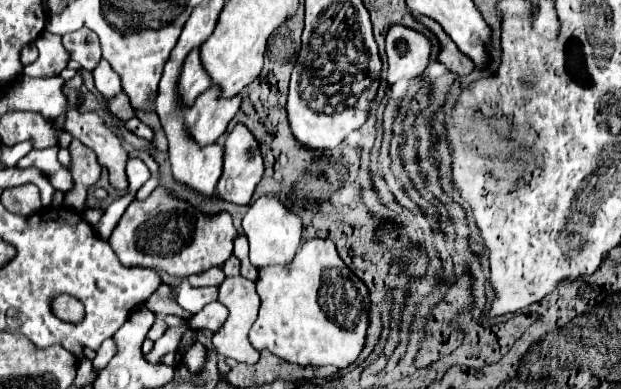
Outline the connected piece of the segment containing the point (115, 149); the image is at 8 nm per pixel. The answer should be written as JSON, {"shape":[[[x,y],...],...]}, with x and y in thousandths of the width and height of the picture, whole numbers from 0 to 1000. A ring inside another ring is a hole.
{"shape":[[[121,283],[108,293],[105,334],[137,365],[137,375],[150,380],[163,427],[176,437],[176,468],[188,488],[201,488],[208,478],[201,452],[201,427],[208,416],[208,386],[201,365],[169,324],[166,303],[156,288],[134,288]]]}

